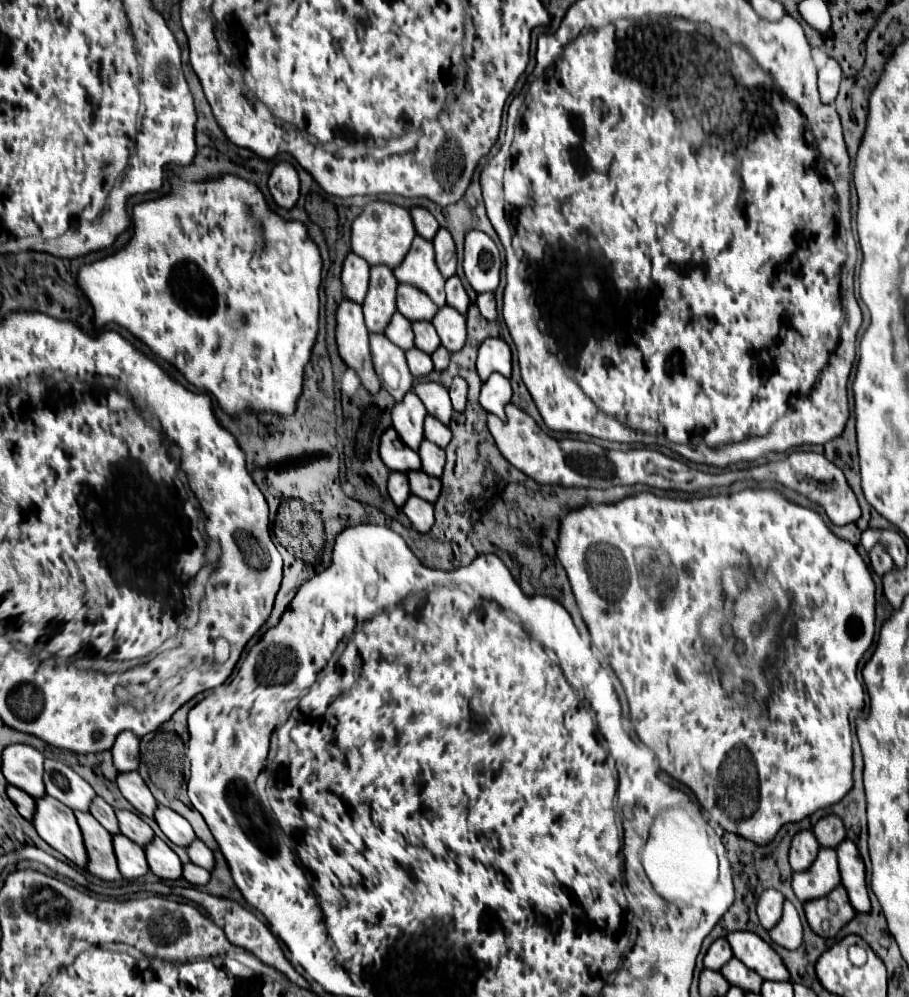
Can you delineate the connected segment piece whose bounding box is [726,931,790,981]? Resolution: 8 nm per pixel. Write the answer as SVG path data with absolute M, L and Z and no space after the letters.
M734 931L726 935L734 957L740 959L748 969L756 971L762 979L770 981L790 981L788 969L780 955L756 933L752 931Z

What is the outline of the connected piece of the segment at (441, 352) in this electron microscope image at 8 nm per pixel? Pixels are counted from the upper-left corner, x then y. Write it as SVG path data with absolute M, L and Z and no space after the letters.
M438 347L438 349L432 353L432 361L434 361L434 369L444 371L444 369L448 367L448 363L450 363L450 353L448 353L448 349Z

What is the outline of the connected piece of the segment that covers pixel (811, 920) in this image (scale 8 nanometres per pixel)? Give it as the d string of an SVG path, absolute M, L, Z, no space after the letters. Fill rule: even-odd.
M842 885L832 889L832 893L828 893L828 897L820 897L816 901L804 903L804 911L806 911L808 925L820 937L834 937L840 931L840 927L846 925L856 915L856 911L852 909L852 905L848 901L848 893ZM824 919L830 921L830 931L822 929Z

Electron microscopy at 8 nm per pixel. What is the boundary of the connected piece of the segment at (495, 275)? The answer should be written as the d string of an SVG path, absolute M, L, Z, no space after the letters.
M470 231L464 241L464 273L476 293L496 291L500 283L500 253L496 243L480 231Z

